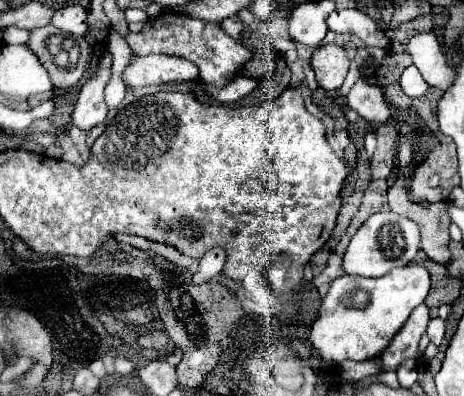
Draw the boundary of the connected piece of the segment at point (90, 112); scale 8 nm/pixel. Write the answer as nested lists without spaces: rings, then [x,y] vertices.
[[[98,69],[98,75],[86,81],[82,87],[74,113],[72,113],[72,123],[82,129],[90,131],[92,127],[104,123],[106,119],[106,101],[104,101],[104,87],[110,79],[110,69]]]

